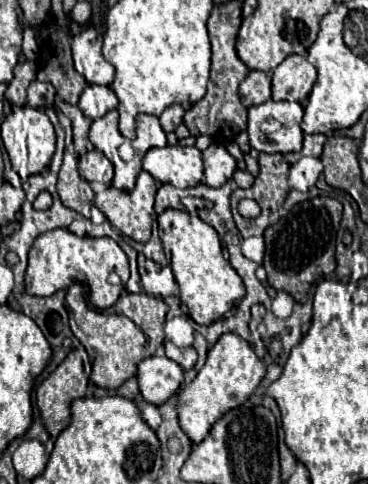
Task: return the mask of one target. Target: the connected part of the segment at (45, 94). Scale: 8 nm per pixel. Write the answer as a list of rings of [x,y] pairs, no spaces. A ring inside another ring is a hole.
[[[34,80],[32,86],[28,86],[28,104],[32,108],[50,108],[54,104],[54,86],[50,82]]]

